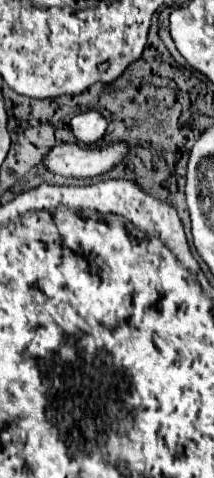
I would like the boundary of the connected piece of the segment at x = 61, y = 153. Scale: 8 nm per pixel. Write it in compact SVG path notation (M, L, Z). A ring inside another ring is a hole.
M124 140L104 144L100 148L82 148L76 142L66 142L54 146L46 156L46 166L54 174L88 178L96 174L110 172L116 168L130 152L130 146Z

